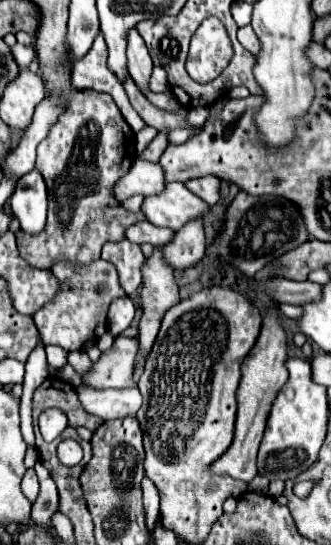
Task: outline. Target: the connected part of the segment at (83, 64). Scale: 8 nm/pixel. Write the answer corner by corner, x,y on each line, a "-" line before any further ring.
98,33
90,51
82,59
76,61
74,71
72,71
72,83
78,89
98,89
98,91
112,95
118,109
122,111
126,123
132,127
134,133
138,133
146,123
138,117
138,113
132,111
132,105
128,101
128,95
126,95
122,83
108,69
106,59
108,59
108,47
106,47
102,33

